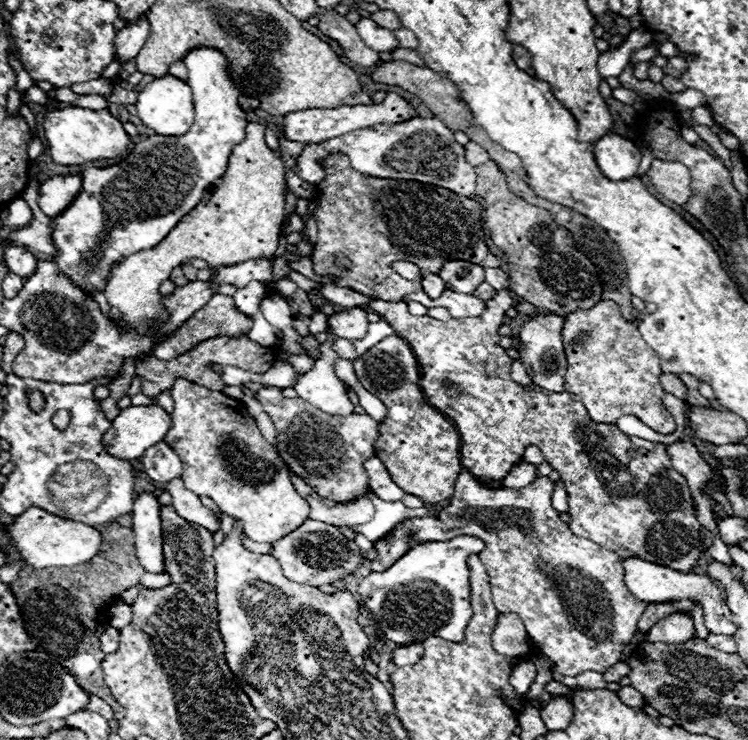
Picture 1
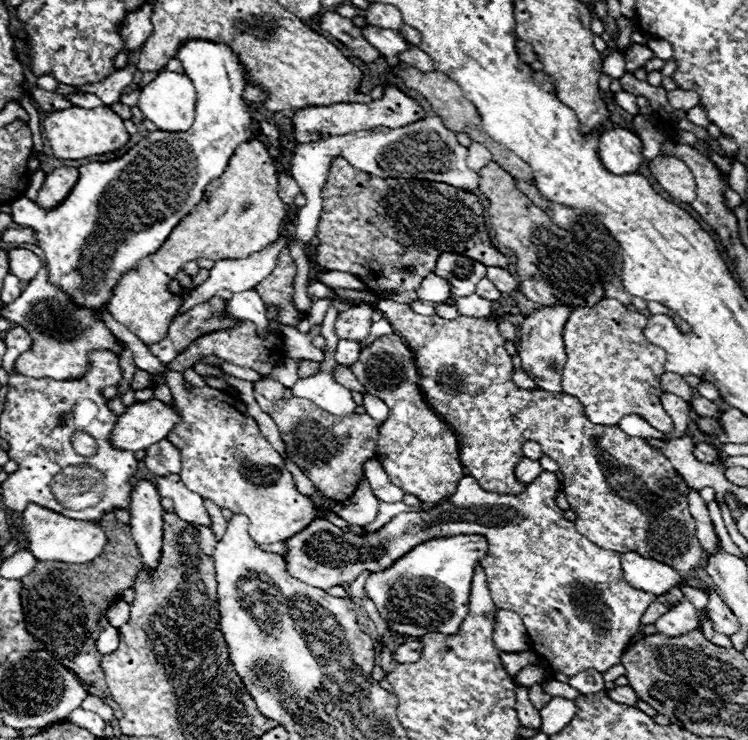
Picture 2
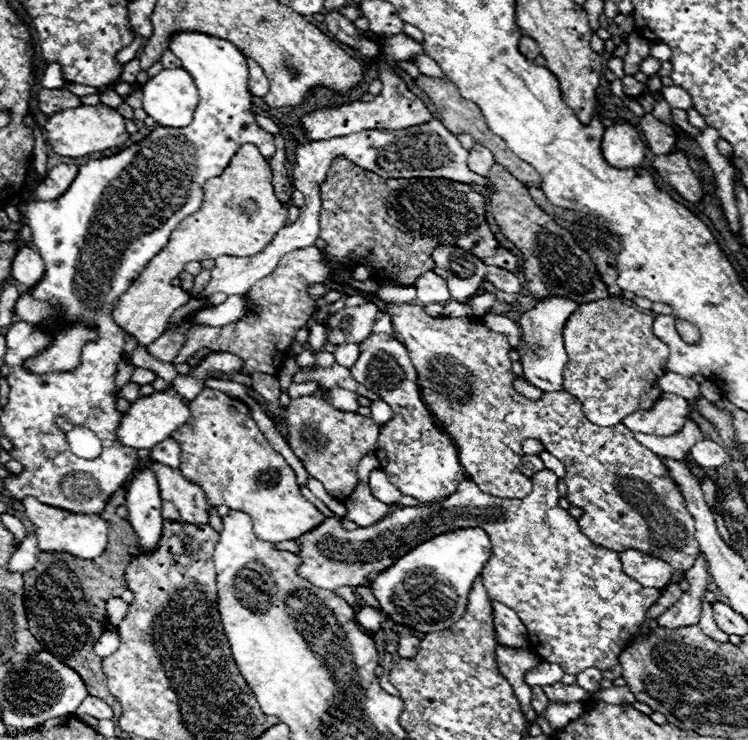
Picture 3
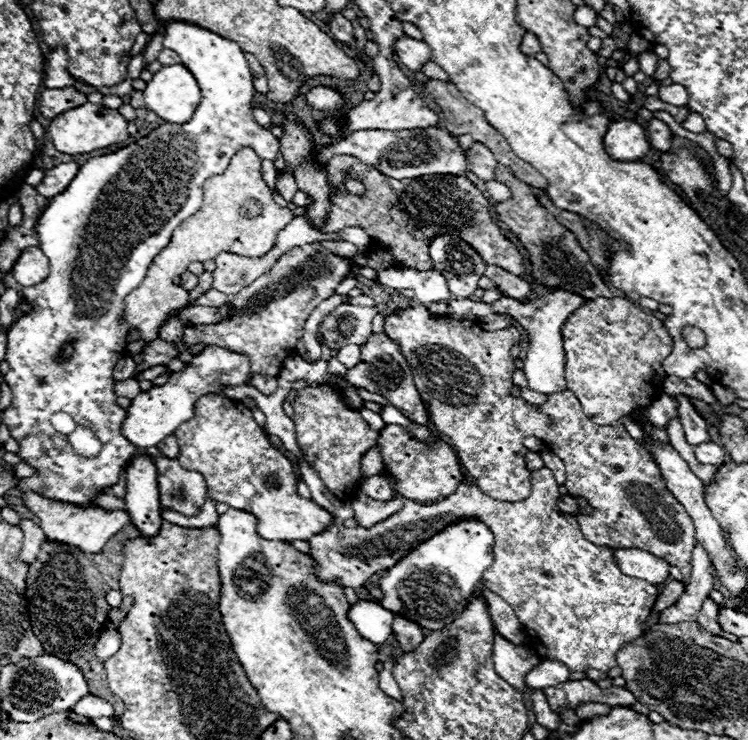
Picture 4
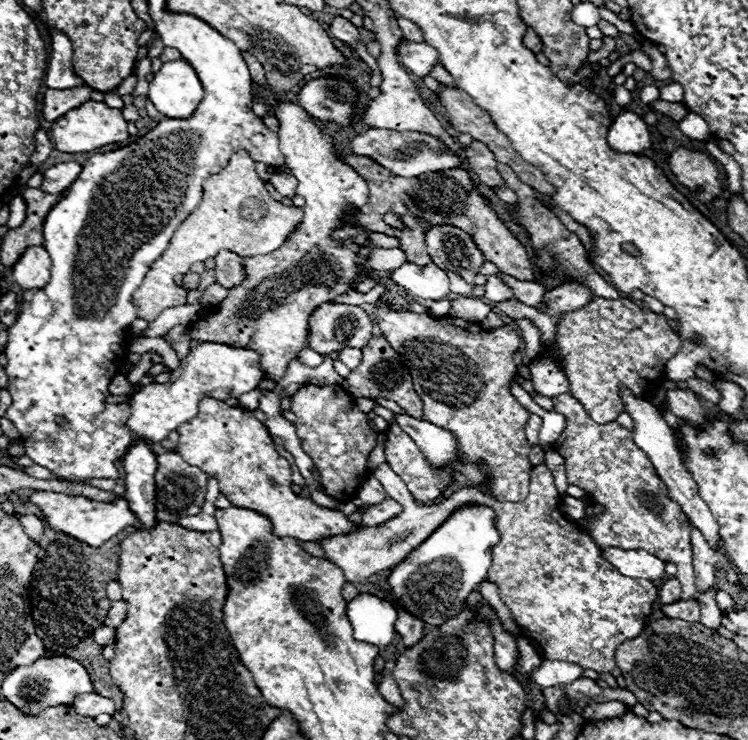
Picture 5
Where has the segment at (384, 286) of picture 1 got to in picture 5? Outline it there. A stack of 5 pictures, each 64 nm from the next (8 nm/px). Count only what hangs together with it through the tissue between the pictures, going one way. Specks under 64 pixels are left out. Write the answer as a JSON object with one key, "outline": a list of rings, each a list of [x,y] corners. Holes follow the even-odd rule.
{"outline":[[[340,154],[340,160],[344,160],[344,164],[352,166],[352,168],[356,168],[356,172],[360,172],[360,176],[364,176],[364,180],[370,188],[368,202],[362,208],[358,208],[358,214],[352,216],[350,220],[362,224],[368,232],[380,232],[380,234],[398,238],[400,250],[404,250],[408,262],[418,264],[418,266],[428,266],[430,256],[426,252],[426,230],[432,226],[438,226],[438,224],[452,224],[456,228],[464,228],[464,232],[468,232],[468,236],[472,236],[472,240],[478,244],[484,258],[488,262],[496,264],[506,274],[510,274],[518,280],[534,280],[536,278],[532,262],[530,262],[524,246],[520,246],[520,242],[512,236],[512,232],[494,214],[494,210],[484,200],[480,190],[468,178],[468,172],[464,172],[460,168],[452,168],[452,170],[444,170],[444,172],[428,172],[424,176],[408,180],[408,178],[392,176],[388,170],[380,168],[380,164],[364,158],[364,156]],[[386,212],[398,214],[406,228],[398,230],[394,226],[388,226],[384,222]]]}

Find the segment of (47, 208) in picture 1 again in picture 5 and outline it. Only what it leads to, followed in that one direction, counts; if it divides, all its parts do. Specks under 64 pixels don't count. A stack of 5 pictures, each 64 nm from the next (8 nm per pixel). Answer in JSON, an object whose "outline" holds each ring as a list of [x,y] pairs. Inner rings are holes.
{"outline":[[[60,162],[60,164],[52,166],[52,168],[46,168],[40,190],[48,192],[48,194],[62,192],[76,180],[80,170],[82,170],[82,166],[76,164],[76,162]]]}

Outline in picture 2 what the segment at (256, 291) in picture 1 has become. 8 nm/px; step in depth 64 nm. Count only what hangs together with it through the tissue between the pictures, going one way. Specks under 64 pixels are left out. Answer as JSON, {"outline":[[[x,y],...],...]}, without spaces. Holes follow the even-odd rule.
{"outline":[[[250,288],[248,292],[232,294],[232,298],[228,300],[226,312],[228,316],[238,318],[238,320],[252,320],[256,324],[258,336],[266,334],[266,328],[268,328],[266,314],[262,312],[262,300],[254,288]]]}

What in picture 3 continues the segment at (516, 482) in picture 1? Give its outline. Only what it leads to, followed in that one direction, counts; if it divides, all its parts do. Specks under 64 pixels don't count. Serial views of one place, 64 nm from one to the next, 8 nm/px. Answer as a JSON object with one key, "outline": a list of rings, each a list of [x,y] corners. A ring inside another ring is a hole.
{"outline":[[[524,456],[522,458],[522,464],[520,464],[520,472],[524,472],[524,476],[532,478],[536,472],[544,470],[544,464],[538,456]]]}

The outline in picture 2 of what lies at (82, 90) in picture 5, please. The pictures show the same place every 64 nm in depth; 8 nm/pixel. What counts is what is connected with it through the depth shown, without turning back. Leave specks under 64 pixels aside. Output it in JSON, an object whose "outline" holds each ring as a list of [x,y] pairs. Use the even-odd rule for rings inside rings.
{"outline":[[[32,90],[32,100],[46,112],[54,112],[54,110],[64,110],[64,108],[70,108],[72,104],[64,100],[64,96],[60,94],[54,94],[54,92],[46,92],[46,90]]]}

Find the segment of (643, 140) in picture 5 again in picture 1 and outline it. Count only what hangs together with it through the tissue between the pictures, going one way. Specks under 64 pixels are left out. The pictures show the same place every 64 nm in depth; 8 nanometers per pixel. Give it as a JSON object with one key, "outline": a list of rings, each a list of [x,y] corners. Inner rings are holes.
{"outline":[[[606,134],[594,144],[594,158],[600,172],[608,180],[628,180],[636,174],[640,164],[640,150],[632,140],[618,134]]]}

